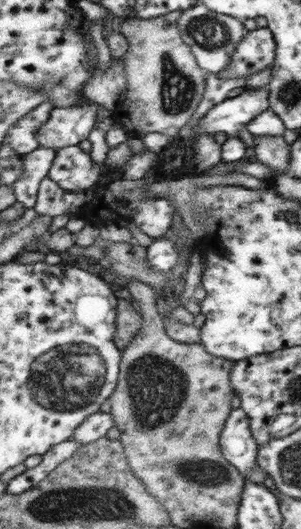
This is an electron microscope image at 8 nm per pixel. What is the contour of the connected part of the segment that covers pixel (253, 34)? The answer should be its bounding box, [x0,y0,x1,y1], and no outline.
[223,27,277,79]

